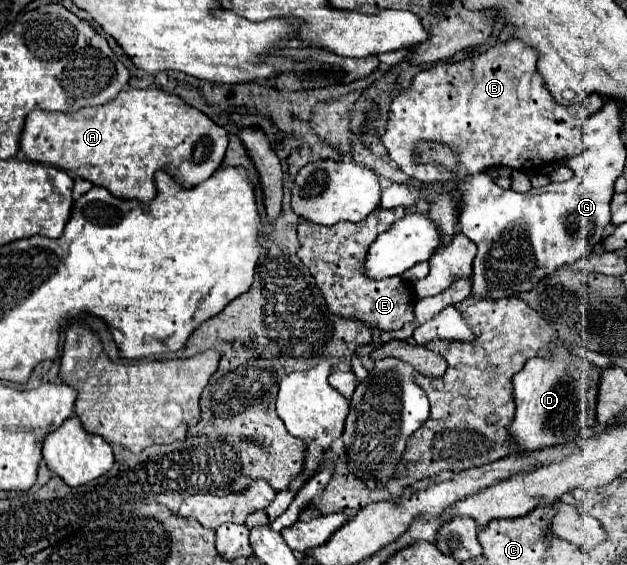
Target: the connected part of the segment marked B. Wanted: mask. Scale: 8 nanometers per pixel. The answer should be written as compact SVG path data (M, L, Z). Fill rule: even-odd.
M511 39L505 43L495 43L491 49L471 59L465 59L459 63L435 65L431 69L417 73L417 77L413 79L413 85L391 103L389 123L383 135L383 143L389 151L389 157L409 177L421 183L435 183L435 181L447 181L451 177L463 179L467 175L481 173L483 169L493 165L505 165L511 169L537 173L545 163L581 155L585 147L581 137L583 125L591 115L601 111L603 99L599 95L589 95L581 103L563 107L555 103L555 99L549 95L549 91L543 85L543 79L537 75L535 65L537 65L537 53L531 51L531 47L525 47L525 43ZM417 141L437 141L437 143L451 145L459 153L459 159L461 159L459 169L455 173L449 173L435 163L415 165L413 155L415 155Z

